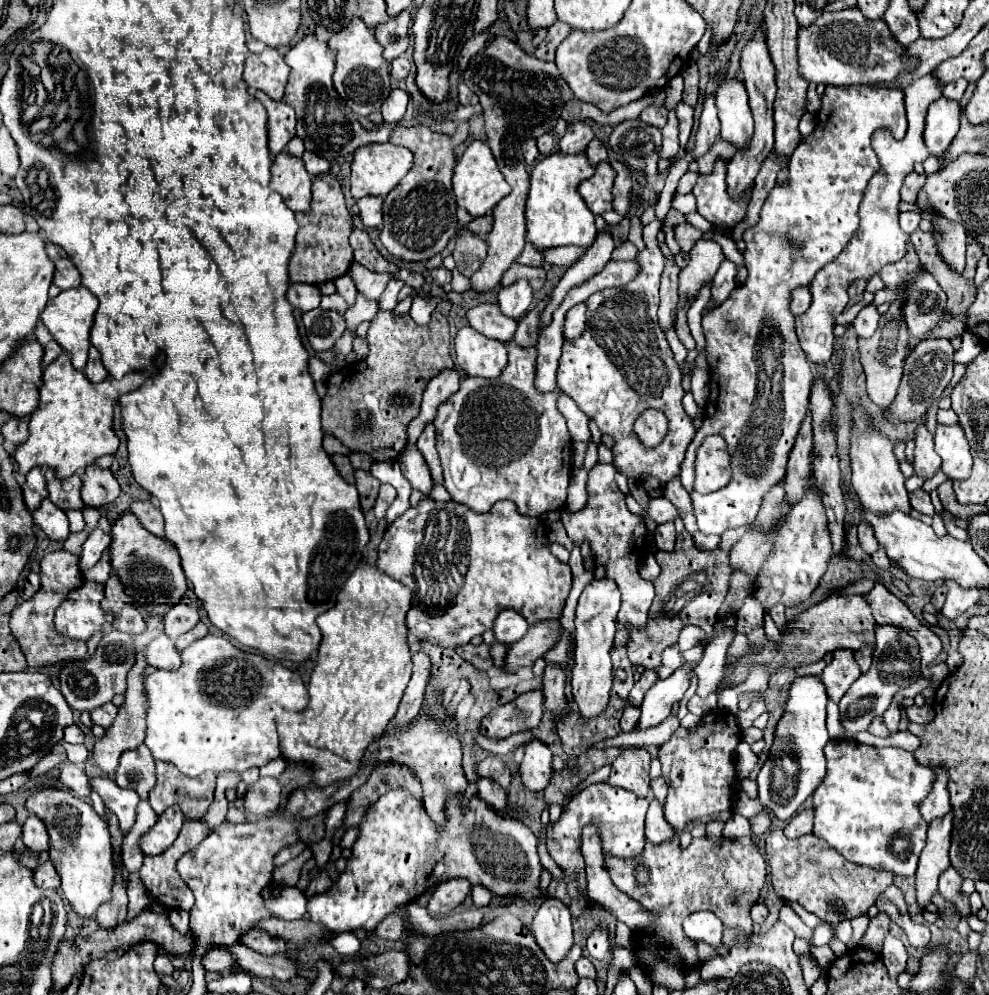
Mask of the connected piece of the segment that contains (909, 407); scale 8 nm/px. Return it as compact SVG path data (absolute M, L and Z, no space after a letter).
M946 338L938 340L922 340L908 356L906 366L904 366L904 376L900 382L900 390L892 406L888 408L888 418L896 422L908 422L908 420L918 420L924 416L924 412L930 408L934 400L942 396L946 386L950 384L952 378L952 356L954 348Z

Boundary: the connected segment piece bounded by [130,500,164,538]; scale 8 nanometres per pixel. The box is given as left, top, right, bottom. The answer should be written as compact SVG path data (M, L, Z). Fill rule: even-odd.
M132 502L130 512L138 516L138 520L142 522L142 526L152 532L154 536L164 536L164 520L162 520L162 512L152 504L152 502Z

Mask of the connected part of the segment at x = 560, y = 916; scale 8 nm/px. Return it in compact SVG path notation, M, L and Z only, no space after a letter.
M546 898L530 926L550 962L560 962L574 944L570 908L558 898Z

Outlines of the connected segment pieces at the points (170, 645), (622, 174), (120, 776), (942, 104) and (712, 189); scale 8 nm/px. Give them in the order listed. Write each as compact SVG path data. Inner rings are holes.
M160 634L156 640L152 640L146 646L146 662L152 668L176 670L180 666L180 652L176 650L172 638L168 638L166 634Z
M610 160L610 164L618 172L616 184L614 184L614 210L618 214L628 214L628 194L634 186L630 168L624 162L618 162L618 160Z
M140 744L136 750L126 750L120 756L114 780L124 788L136 790L136 794L146 800L148 792L156 784L156 762L146 744Z
M938 98L930 104L928 116L926 116L926 130L924 130L924 142L932 156L940 156L948 144L958 134L960 126L960 104L948 98Z
M718 158L712 174L698 176L698 184L694 186L698 212L716 226L736 226L744 220L752 198L752 188L748 188L740 200L732 200L732 196L728 196L726 166L728 162Z

